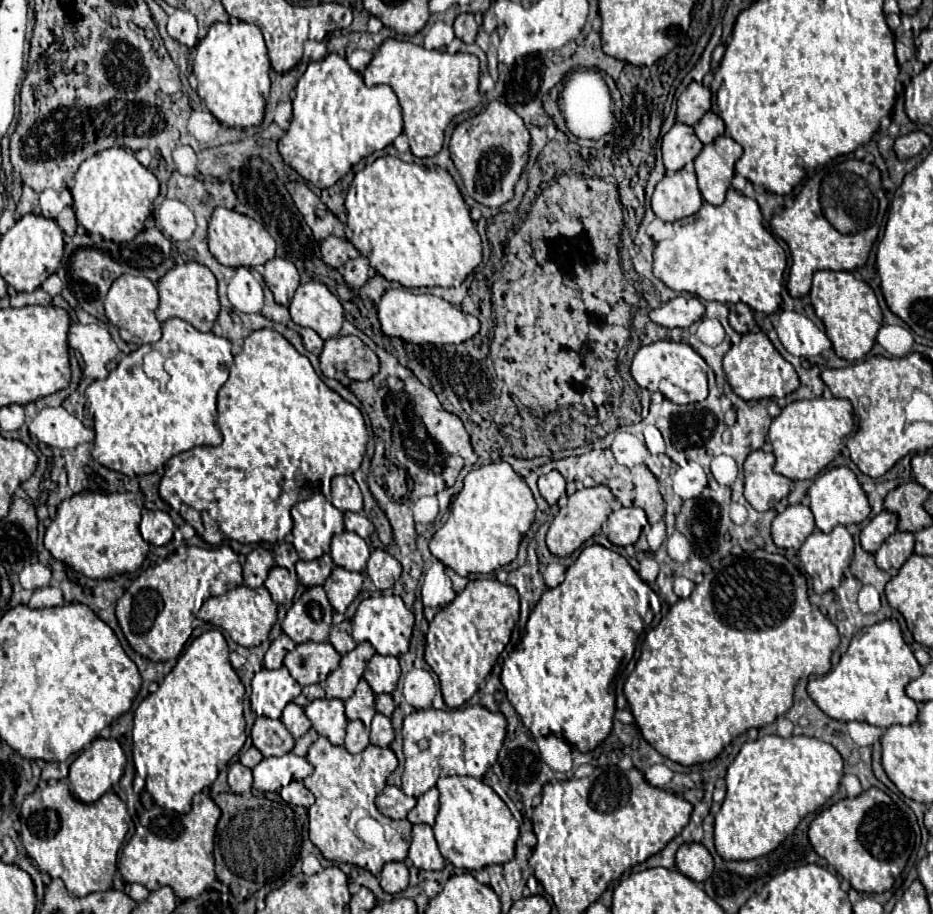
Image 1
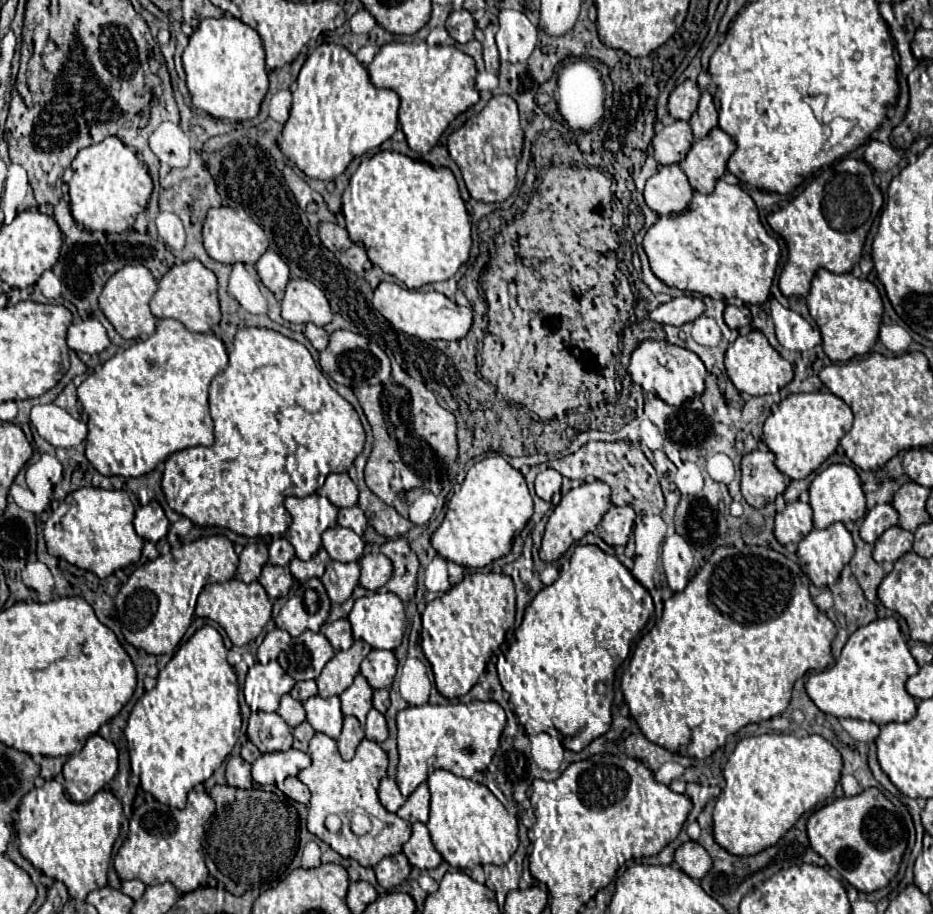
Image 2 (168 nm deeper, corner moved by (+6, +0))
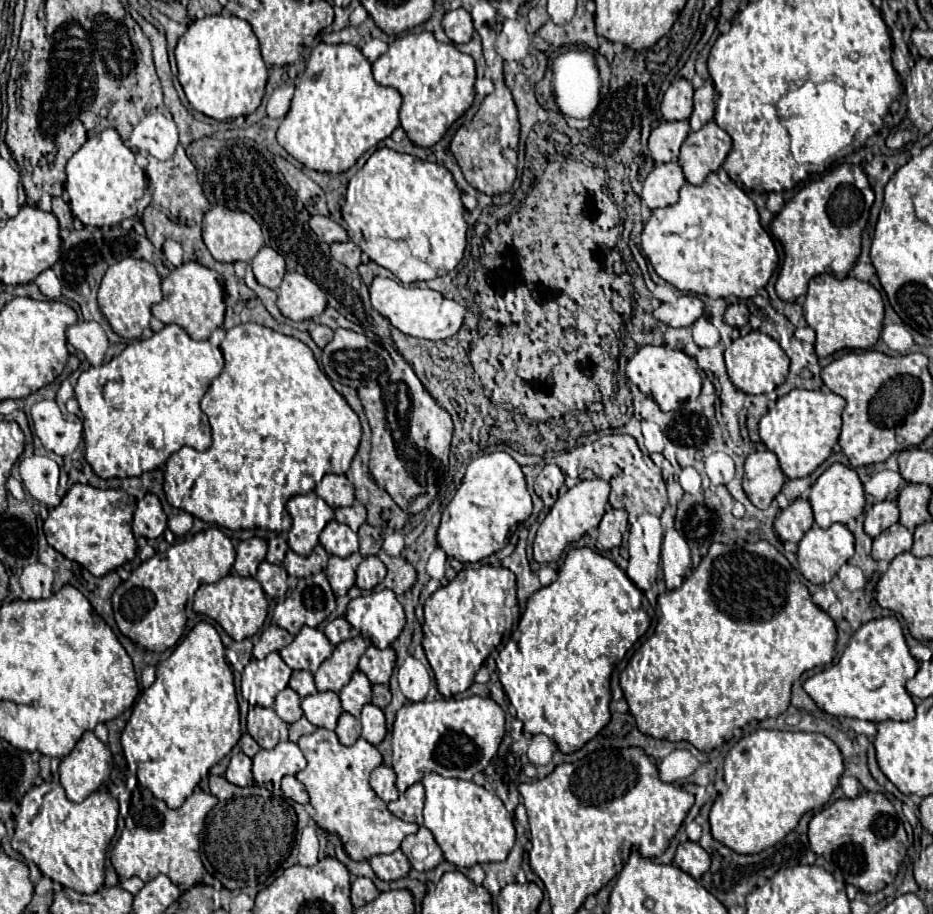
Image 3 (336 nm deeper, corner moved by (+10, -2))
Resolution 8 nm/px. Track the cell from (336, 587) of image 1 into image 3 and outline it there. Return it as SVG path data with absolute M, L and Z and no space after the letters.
M351 554L349 558L339 558L339 556L329 558L325 574L335 594L345 596L349 592L349 588L355 584L355 570L361 564L361 560L363 560L361 554Z

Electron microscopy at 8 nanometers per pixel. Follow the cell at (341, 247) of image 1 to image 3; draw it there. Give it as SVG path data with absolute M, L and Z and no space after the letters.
M311 216L309 226L311 226L311 230L313 230L321 240L325 240L327 244L347 242L347 240L349 240L349 238L347 238L347 232L345 232L337 222L331 222L331 218Z

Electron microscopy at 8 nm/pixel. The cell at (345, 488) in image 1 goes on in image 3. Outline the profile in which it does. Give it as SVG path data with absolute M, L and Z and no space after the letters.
M325 474L325 478L315 488L315 494L323 498L331 508L351 506L355 502L353 484L345 476L337 474Z

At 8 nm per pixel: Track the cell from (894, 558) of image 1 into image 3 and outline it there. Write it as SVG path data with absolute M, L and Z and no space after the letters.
M893 524L891 528L883 530L877 538L873 538L873 558L891 562L895 556L911 550L911 544L913 534L905 526Z

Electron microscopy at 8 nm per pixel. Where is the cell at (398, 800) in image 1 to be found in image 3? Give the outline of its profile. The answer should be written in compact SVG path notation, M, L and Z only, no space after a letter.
M379 766L371 772L371 788L383 802L397 800L397 786L395 786L395 772L389 766Z

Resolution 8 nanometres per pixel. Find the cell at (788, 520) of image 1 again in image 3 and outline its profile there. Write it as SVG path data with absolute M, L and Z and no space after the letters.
M793 500L789 508L779 512L773 526L781 540L799 542L803 534L813 526L811 504L807 500Z

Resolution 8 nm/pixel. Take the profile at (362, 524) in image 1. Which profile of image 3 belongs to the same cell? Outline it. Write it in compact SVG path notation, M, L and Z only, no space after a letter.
M355 502L353 506L347 506L347 508L337 508L335 510L335 520L341 522L341 524L347 524L353 532L359 530L359 526L365 522L367 514L365 514L365 508Z

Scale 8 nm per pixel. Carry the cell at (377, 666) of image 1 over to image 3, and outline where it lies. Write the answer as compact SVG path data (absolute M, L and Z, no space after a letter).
M369 646L367 652L359 660L359 670L369 678L371 684L387 684L395 666L395 652L393 648L377 650Z

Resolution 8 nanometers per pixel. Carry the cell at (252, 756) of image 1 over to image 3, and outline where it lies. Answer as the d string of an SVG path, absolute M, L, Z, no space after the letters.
M243 734L241 736L241 740L239 740L239 746L241 746L241 750L249 756L249 758L253 758L261 748L259 748L259 744L249 736L249 734Z

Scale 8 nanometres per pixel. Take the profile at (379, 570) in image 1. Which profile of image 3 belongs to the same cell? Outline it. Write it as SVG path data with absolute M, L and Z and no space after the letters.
M369 556L369 558L363 558L363 562L359 564L357 568L357 586L365 592L371 592L375 586L379 586L385 578L387 570L385 570L385 564L377 558L377 556Z

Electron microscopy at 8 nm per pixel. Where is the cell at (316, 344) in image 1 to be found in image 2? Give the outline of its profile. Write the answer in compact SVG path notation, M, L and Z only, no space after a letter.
M305 324L303 332L305 332L307 340L309 340L319 352L321 352L321 350L327 346L327 342L329 342L329 334L327 334L323 328L315 326L315 324Z

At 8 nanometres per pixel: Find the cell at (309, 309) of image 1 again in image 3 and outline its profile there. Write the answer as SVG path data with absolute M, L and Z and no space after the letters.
M297 272L285 274L277 294L277 308L285 318L293 322L311 320L321 316L325 306L325 292L315 282Z

